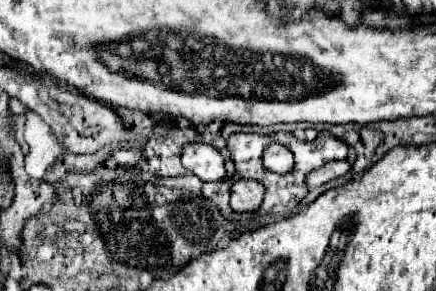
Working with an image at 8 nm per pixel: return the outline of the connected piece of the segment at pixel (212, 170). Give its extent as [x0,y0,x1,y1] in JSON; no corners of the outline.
[181,145,227,181]

